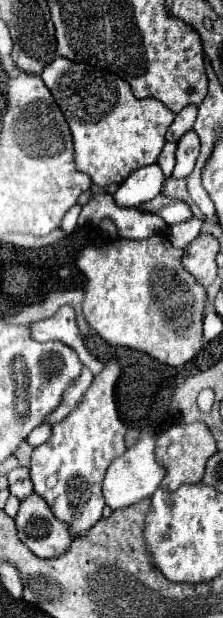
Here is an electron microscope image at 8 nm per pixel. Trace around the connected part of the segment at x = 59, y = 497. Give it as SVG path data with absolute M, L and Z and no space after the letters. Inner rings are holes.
M106 362L102 372L94 376L94 382L86 390L84 398L70 412L70 416L54 424L50 440L34 448L32 452L30 478L34 484L34 492L46 500L60 522L68 524L68 530L74 538L86 534L102 518L102 480L106 468L126 452L126 426L122 424L114 402L114 386L120 372L122 368L118 362Z

